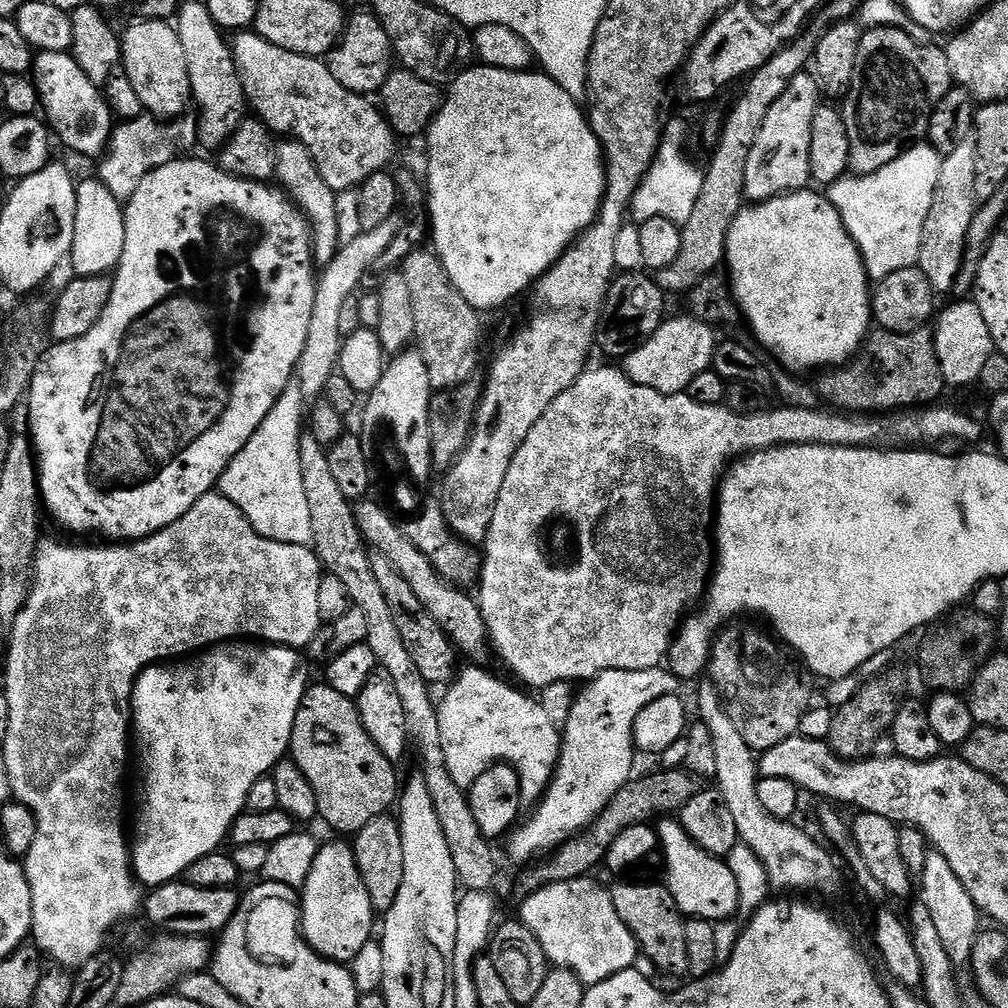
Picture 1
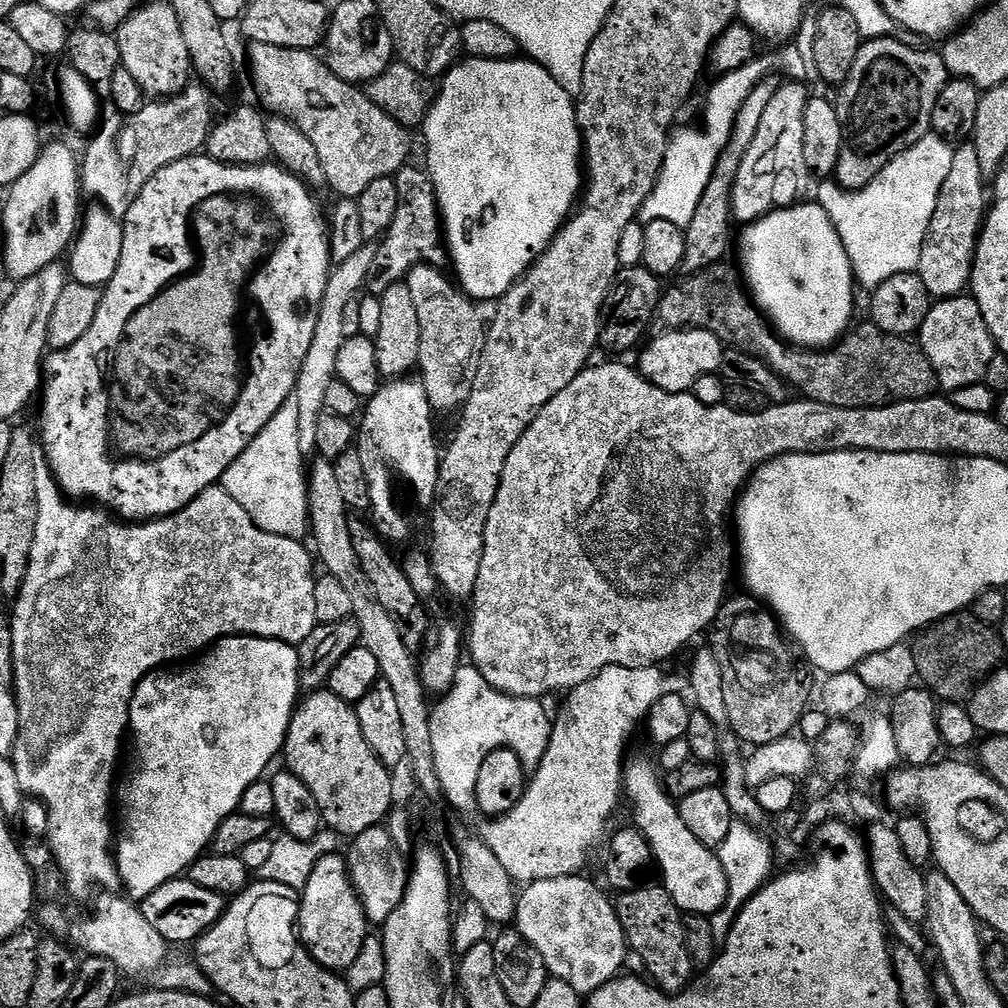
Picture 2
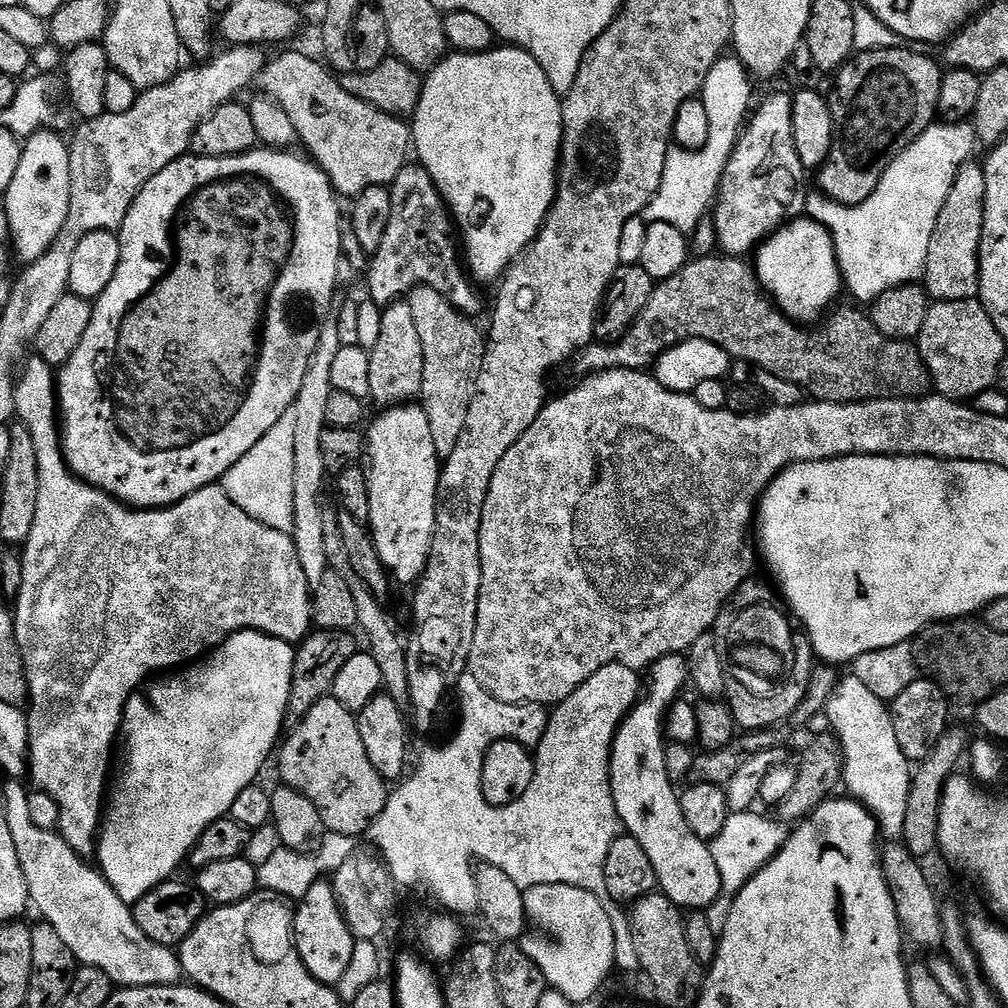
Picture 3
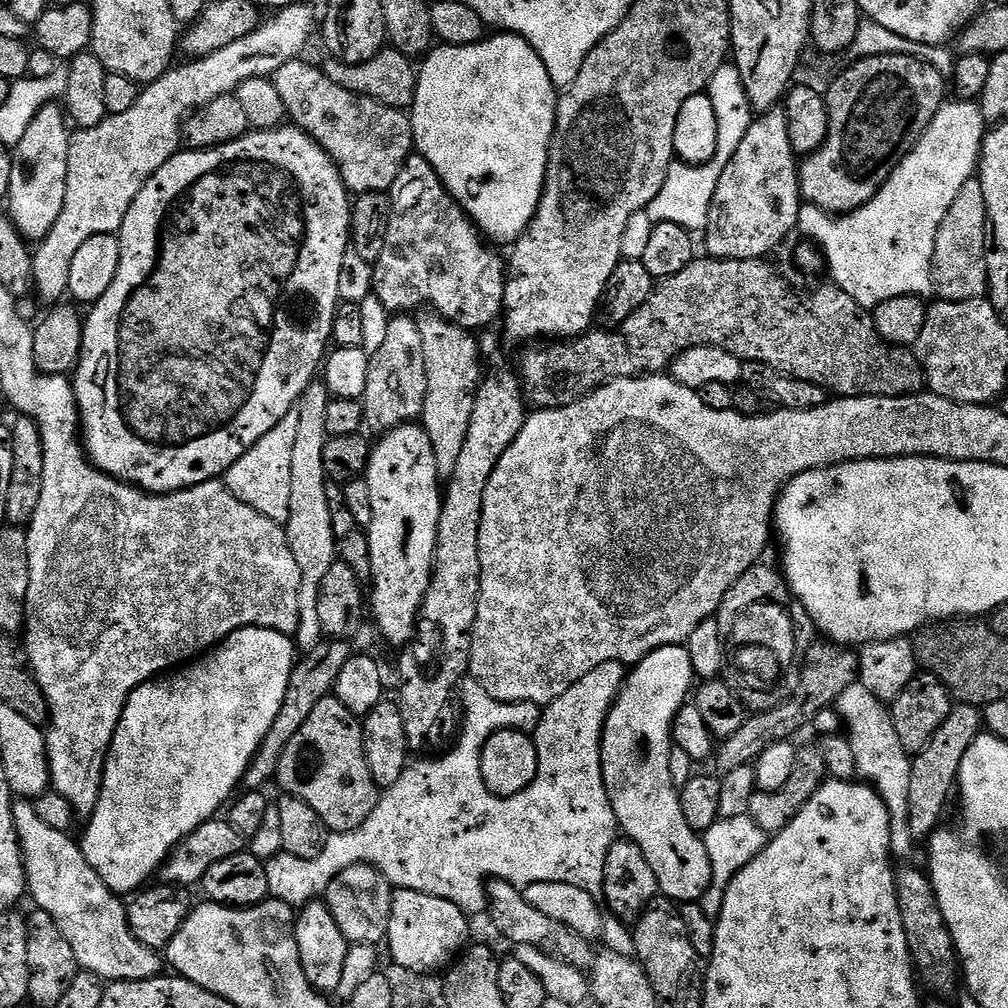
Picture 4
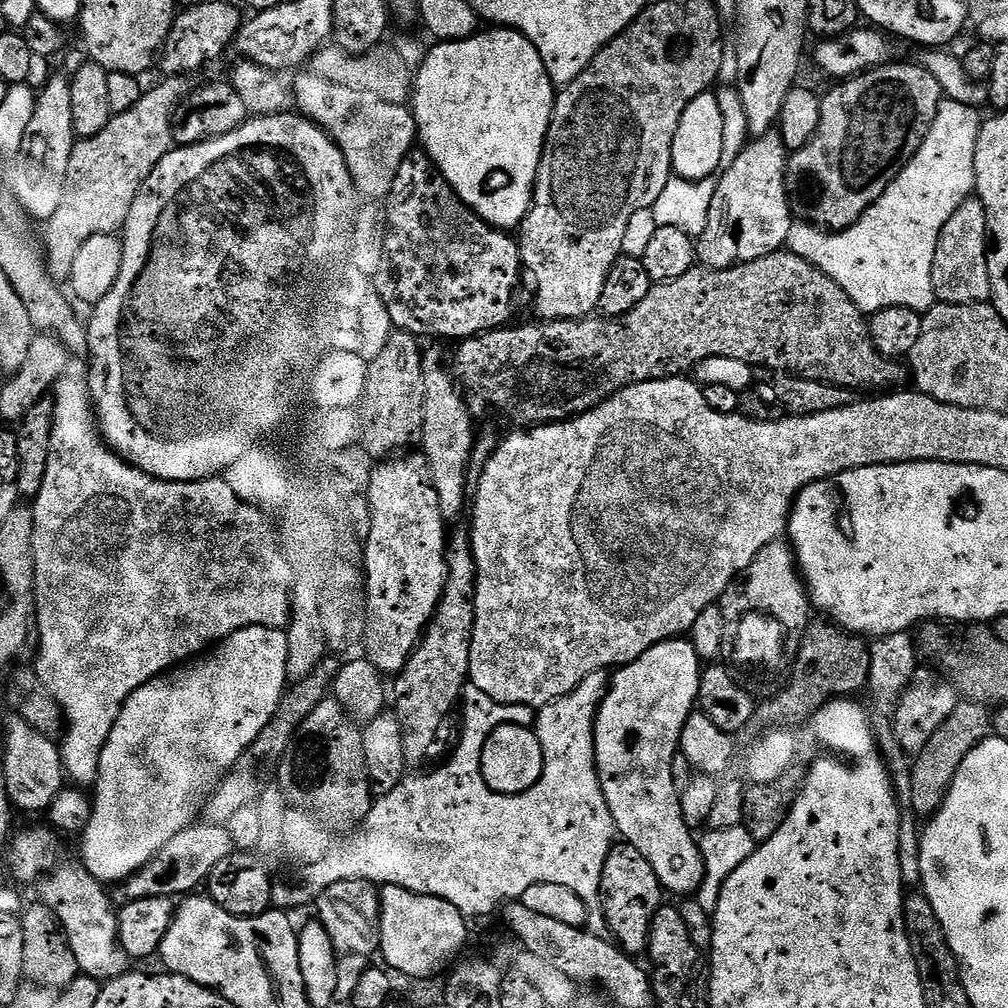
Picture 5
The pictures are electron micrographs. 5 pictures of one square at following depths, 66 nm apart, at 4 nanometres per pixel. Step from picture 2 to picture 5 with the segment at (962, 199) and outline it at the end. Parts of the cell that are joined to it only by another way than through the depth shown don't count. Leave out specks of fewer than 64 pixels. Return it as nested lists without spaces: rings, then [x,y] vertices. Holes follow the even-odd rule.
[[[969,198],[954,210],[950,222],[942,226],[938,250],[934,254],[932,281],[936,299],[942,304],[987,304],[992,299],[988,249],[990,237],[986,222],[986,206],[979,198]]]

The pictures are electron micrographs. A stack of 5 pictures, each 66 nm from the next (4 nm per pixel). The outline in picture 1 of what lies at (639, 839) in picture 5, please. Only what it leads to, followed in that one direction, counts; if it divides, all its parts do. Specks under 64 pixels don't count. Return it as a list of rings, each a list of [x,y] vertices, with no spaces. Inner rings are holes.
[[[676,818],[659,821],[658,844],[662,852],[664,848],[664,864],[668,867],[666,886],[685,917],[719,922],[733,919],[739,913],[738,881],[730,874],[727,859],[709,856],[706,850],[692,843],[690,834],[686,834]]]

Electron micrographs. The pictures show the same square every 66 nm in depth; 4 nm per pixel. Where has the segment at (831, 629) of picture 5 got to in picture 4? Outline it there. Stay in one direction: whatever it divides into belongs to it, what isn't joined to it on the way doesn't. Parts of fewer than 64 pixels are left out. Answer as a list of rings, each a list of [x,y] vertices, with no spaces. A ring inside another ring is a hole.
[[[831,642],[813,644],[811,650],[802,657],[802,667],[798,672],[792,697],[781,702],[776,708],[749,715],[744,725],[715,749],[715,771],[723,774],[730,770],[738,770],[738,766],[755,765],[756,759],[766,750],[770,750],[770,746],[791,741],[796,738],[792,736],[798,735],[803,728],[811,729],[814,718],[829,711],[839,695],[848,686],[857,683],[859,675],[860,657],[851,647]]]

